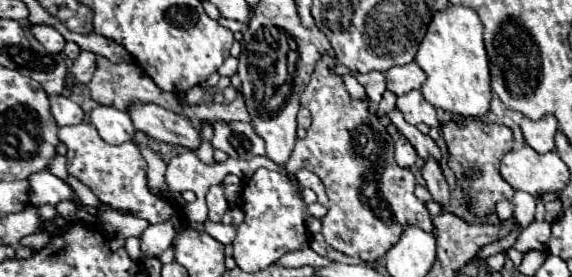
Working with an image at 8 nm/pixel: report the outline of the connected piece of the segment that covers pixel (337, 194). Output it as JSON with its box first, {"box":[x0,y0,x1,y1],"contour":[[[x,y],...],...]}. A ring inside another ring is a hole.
{"box":[286,53,434,261],"contour":[[[322,53],[316,69],[312,73],[310,83],[302,91],[300,103],[312,113],[312,125],[308,127],[308,135],[300,139],[292,151],[292,157],[286,165],[286,171],[308,169],[316,173],[322,183],[326,185],[326,193],[332,201],[328,215],[322,219],[322,235],[332,251],[344,253],[348,257],[356,257],[360,261],[376,261],[386,255],[386,251],[400,239],[404,225],[416,225],[424,231],[434,231],[430,213],[426,205],[414,195],[416,177],[410,169],[398,167],[394,163],[394,141],[386,131],[386,125],[380,121],[378,115],[368,111],[370,99],[350,99],[350,93],[344,87],[342,75],[334,73],[338,65],[334,55]]]}

